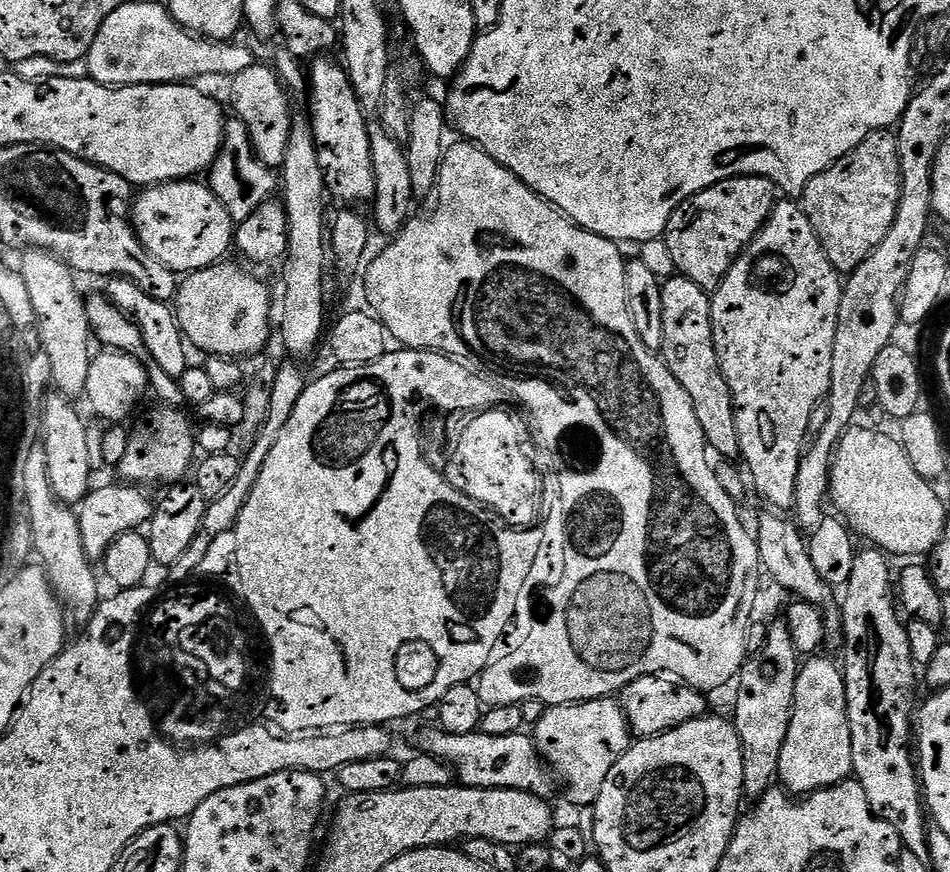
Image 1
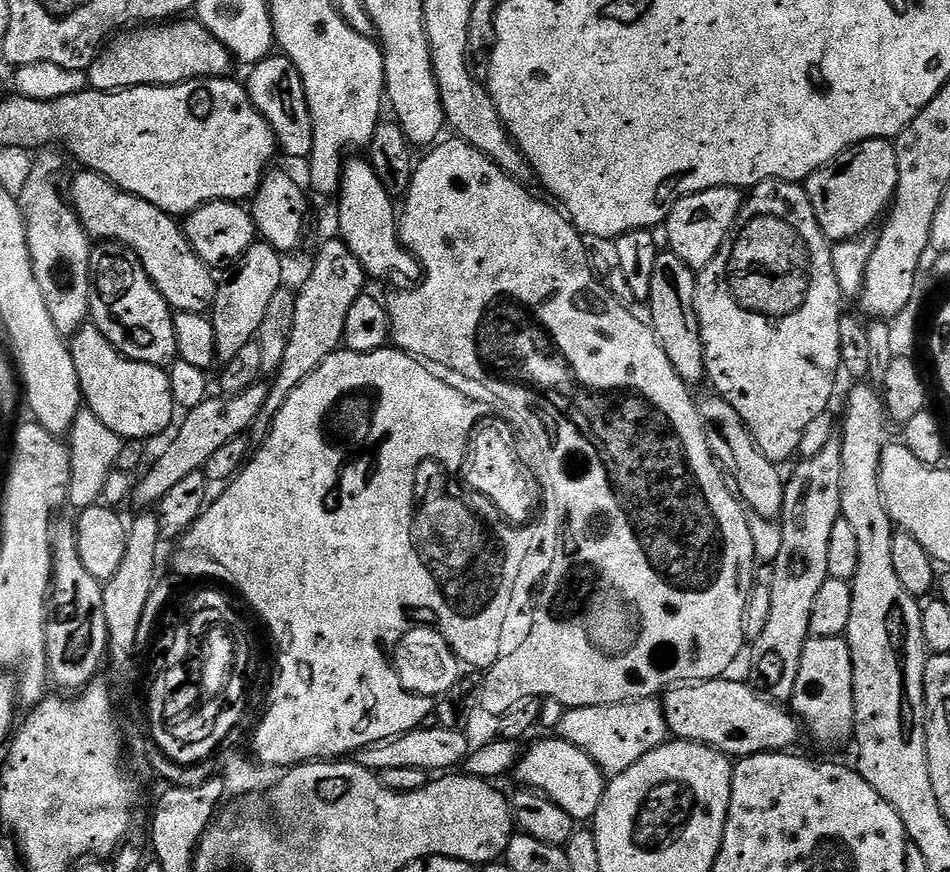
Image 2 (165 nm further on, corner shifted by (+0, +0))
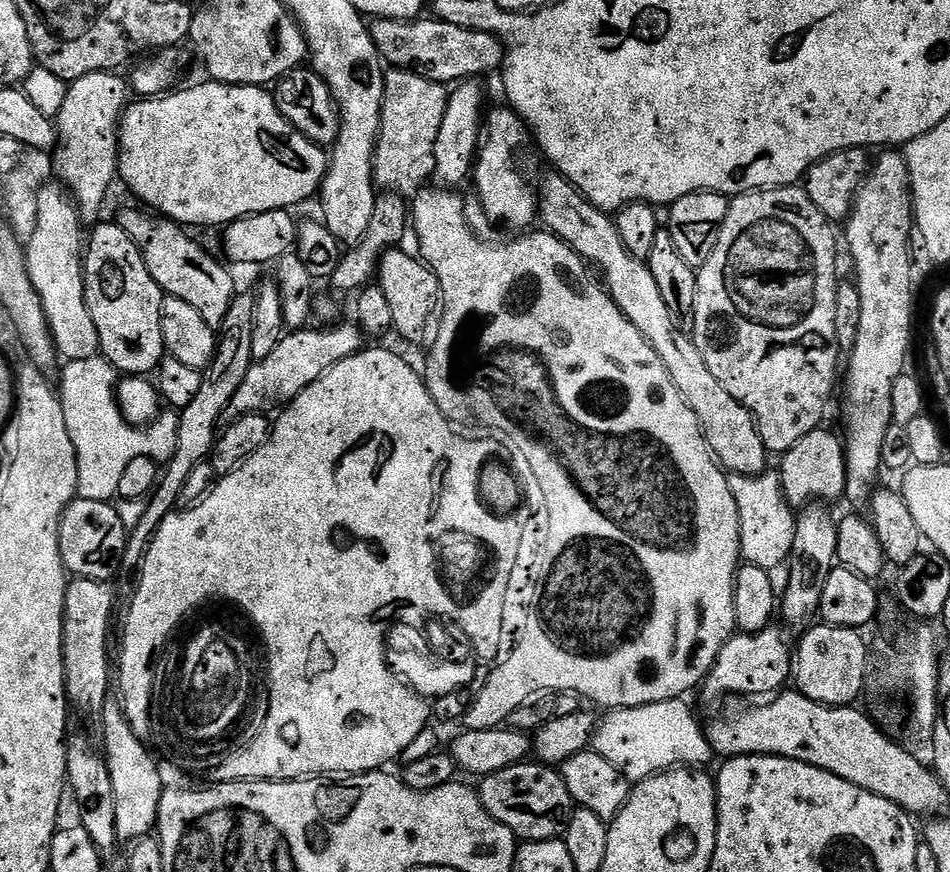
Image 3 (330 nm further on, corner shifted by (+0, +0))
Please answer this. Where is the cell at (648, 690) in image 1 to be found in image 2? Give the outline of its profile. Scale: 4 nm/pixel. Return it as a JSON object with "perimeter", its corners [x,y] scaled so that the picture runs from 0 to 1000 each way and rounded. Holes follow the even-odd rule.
{"perimeter":[[[766,779],[721,782],[702,790],[697,806],[704,841],[714,849],[754,858],[767,869],[837,859],[838,847],[844,844],[844,831],[837,820],[805,800],[791,783]]]}

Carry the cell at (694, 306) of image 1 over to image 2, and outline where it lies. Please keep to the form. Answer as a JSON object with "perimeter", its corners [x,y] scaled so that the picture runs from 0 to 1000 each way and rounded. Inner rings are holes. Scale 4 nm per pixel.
{"perimeter":[[[705,287],[694,290],[688,300],[688,319],[684,323],[684,337],[680,352],[686,357],[684,375],[689,381],[697,401],[701,401],[701,411],[709,420],[714,433],[725,443],[741,440],[741,393],[737,382],[737,366],[733,359],[733,318],[734,313],[718,296],[714,296]]]}

